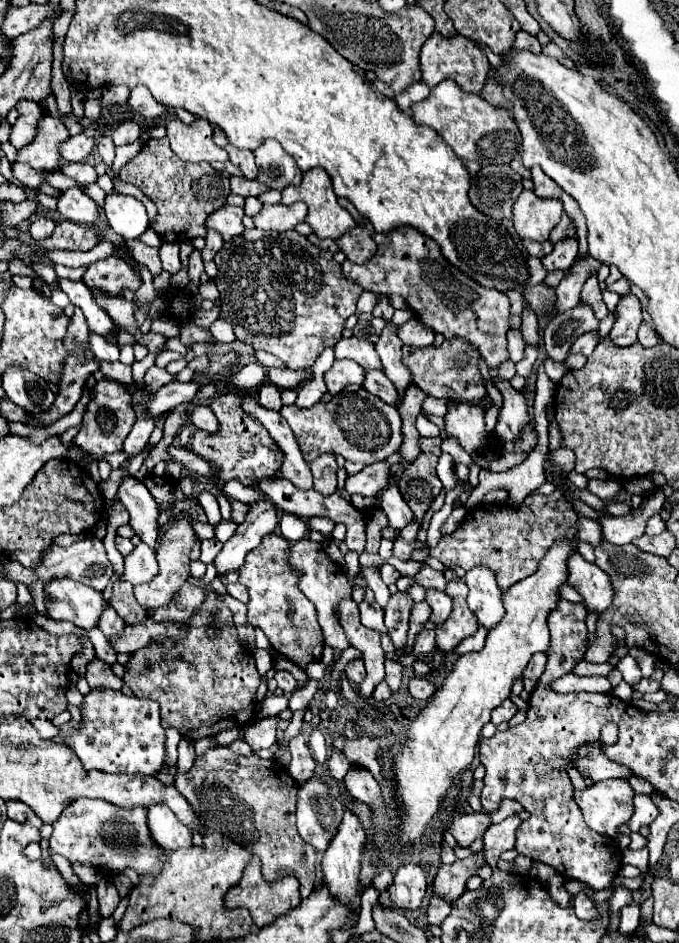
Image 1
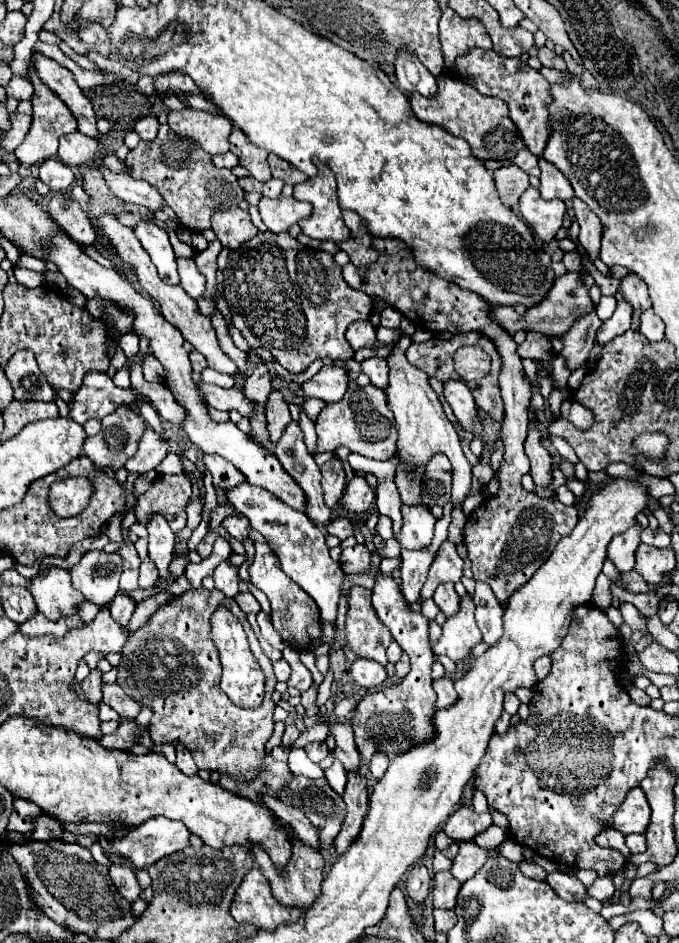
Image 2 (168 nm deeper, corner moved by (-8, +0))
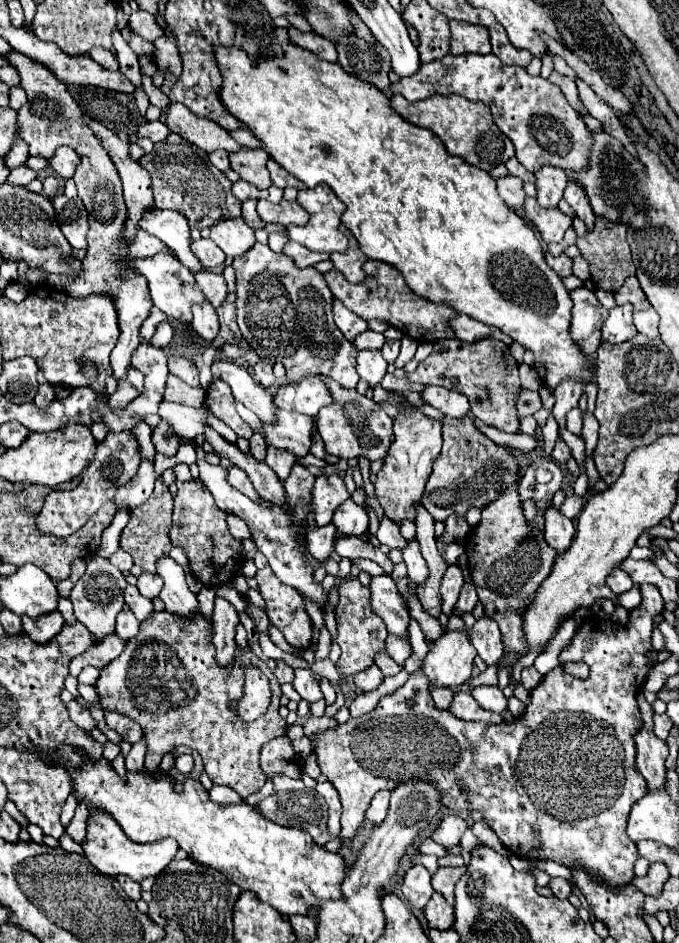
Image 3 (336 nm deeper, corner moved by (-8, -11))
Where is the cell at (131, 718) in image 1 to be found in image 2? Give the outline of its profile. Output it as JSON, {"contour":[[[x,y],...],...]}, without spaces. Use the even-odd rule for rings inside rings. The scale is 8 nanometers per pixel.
{"contour":[[[119,719],[119,727],[115,733],[97,739],[99,745],[105,749],[119,749],[119,751],[129,751],[135,745],[141,745],[141,735],[147,733],[145,727],[141,727],[135,719]]]}

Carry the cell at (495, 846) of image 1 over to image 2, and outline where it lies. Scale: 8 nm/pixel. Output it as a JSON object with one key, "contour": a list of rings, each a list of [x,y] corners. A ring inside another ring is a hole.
{"contour":[[[463,841],[463,843],[459,843],[459,853],[453,859],[451,873],[461,883],[465,883],[467,879],[473,877],[475,871],[481,869],[481,865],[483,865],[483,861],[487,861],[487,857],[499,857],[499,855],[501,855],[499,847],[483,849],[475,841]]]}

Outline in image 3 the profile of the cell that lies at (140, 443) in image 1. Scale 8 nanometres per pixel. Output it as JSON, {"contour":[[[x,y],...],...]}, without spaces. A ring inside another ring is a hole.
{"contour":[[[143,460],[137,474],[131,478],[131,482],[119,488],[119,492],[113,496],[113,504],[117,506],[117,510],[133,510],[139,504],[147,502],[147,498],[153,492],[155,480],[157,480],[157,474],[153,470],[153,462]]]}

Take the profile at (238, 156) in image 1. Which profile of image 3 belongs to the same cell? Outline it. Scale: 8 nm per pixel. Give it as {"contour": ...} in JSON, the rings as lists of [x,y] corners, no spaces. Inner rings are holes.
{"contour":[[[241,148],[239,152],[231,152],[231,168],[241,176],[241,180],[257,186],[259,190],[265,190],[271,186],[269,170],[265,168],[267,162],[267,152],[265,150],[249,150]]]}

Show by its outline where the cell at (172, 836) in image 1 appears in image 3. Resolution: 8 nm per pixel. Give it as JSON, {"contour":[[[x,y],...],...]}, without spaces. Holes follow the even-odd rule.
{"contour":[[[91,812],[87,818],[87,838],[81,842],[85,858],[101,872],[107,876],[117,876],[125,874],[135,882],[141,882],[147,876],[157,876],[175,856],[179,846],[175,844],[173,838],[163,838],[151,844],[135,844],[125,836],[125,832],[107,816],[107,812]]]}

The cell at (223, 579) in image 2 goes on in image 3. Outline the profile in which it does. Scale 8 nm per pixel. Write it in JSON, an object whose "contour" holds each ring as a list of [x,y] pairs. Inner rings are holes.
{"contour":[[[215,600],[215,610],[213,610],[213,646],[215,646],[215,660],[219,662],[221,668],[231,668],[233,656],[237,650],[235,644],[235,628],[239,624],[239,616],[235,608],[223,600]]]}

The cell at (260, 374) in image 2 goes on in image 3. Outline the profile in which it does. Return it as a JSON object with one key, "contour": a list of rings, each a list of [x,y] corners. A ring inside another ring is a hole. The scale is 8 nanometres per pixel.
{"contour":[[[259,358],[257,364],[253,366],[253,378],[255,378],[259,384],[263,384],[265,388],[273,386],[273,382],[275,382],[273,364],[275,364],[275,360],[271,360],[271,358]]]}

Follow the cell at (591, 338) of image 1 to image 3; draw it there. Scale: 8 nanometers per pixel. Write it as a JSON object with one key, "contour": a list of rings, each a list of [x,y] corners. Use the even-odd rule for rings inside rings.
{"contour":[[[631,304],[611,308],[607,320],[603,322],[603,340],[611,344],[619,344],[623,340],[631,340],[635,334],[637,334],[637,328],[633,324]]]}

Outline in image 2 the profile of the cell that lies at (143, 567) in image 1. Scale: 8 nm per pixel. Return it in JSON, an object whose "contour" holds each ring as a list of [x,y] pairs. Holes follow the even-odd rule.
{"contour":[[[147,557],[141,561],[141,575],[139,575],[139,587],[153,587],[159,579],[159,571],[155,569],[155,563]]]}

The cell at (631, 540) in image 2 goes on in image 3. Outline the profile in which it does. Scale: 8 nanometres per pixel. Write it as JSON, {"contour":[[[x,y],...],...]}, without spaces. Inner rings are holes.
{"contour":[[[615,568],[615,570],[609,574],[609,578],[607,578],[607,586],[613,590],[615,596],[619,596],[619,594],[631,590],[631,588],[633,588],[633,582],[631,582],[631,578],[627,576],[627,572],[623,572],[621,568]]]}

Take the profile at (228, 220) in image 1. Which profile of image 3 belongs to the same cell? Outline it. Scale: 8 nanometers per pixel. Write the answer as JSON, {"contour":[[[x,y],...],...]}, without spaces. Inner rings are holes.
{"contour":[[[243,218],[221,220],[211,226],[211,240],[231,258],[245,254],[255,244],[253,230],[245,224]]]}

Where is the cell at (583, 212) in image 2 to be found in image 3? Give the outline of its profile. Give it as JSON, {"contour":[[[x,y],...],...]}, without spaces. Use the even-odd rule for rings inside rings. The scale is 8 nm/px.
{"contour":[[[569,180],[567,188],[565,188],[565,196],[563,196],[569,206],[577,212],[577,216],[587,224],[589,230],[593,230],[593,222],[595,222],[595,214],[593,214],[593,208],[587,200],[587,194],[583,192],[583,186],[575,180]]]}

